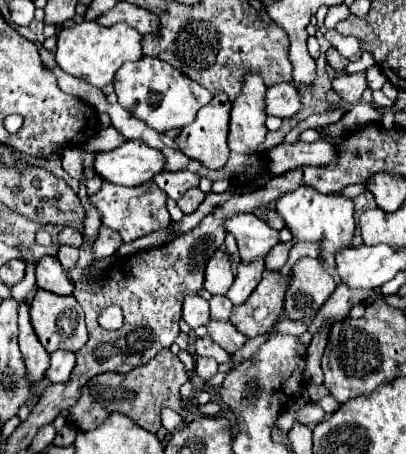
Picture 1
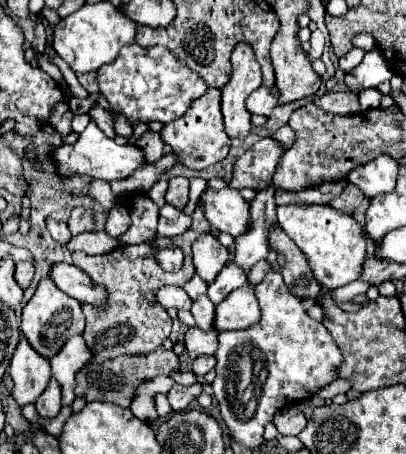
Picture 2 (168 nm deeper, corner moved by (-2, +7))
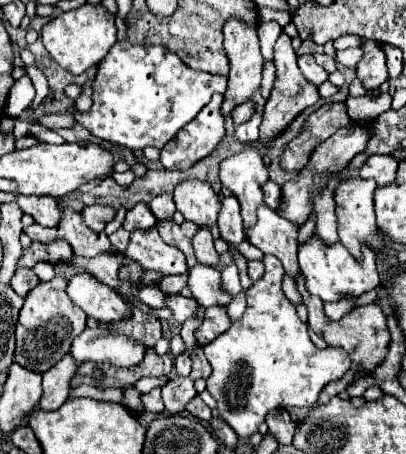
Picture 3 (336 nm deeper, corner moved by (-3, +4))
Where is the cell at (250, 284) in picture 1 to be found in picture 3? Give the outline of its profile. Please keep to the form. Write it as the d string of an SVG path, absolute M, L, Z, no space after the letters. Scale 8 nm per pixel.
M247 147L245 151L221 161L219 177L223 187L231 189L239 199L243 227L249 227L249 223L253 223L253 215L257 215L257 207L263 205L265 199L261 185L269 181L269 173L261 155Z

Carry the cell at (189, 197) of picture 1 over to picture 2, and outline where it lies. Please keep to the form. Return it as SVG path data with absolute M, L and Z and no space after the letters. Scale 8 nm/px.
M172 178L168 182L166 202L172 204L174 208L182 210L186 206L186 202L188 202L188 180L184 180L184 178Z

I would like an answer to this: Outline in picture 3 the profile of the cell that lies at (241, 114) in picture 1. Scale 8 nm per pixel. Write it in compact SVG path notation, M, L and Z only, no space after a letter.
M227 19L225 27L223 27L223 35L225 35L225 51L229 55L229 63L231 63L231 71L229 71L229 85L225 91L225 101L223 101L223 115L227 117L237 105L245 103L261 85L261 69L263 69L263 55L259 49L259 37L253 25L247 25L239 19Z

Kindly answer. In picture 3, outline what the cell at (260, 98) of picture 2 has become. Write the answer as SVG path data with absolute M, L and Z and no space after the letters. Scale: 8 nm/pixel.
M245 101L245 103L241 103L239 107L235 107L235 111L233 111L233 123L235 125L239 125L239 123L243 123L243 121L247 121L251 115L255 113L255 101Z

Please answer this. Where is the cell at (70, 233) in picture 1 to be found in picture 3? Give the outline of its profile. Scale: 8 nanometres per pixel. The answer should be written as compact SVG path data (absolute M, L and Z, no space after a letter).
M87 205L81 211L81 217L89 229L103 231L105 225L115 217L115 211L111 207L103 207L103 205Z

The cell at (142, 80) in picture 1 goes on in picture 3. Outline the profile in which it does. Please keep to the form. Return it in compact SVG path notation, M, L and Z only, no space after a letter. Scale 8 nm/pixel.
M127 39L117 41L109 55L97 65L97 75L93 79L93 105L87 113L75 113L75 119L91 131L91 135L125 145L129 149L141 151L143 147L163 147L167 141L177 135L181 127L185 127L195 115L209 103L213 93L225 93L227 89L227 77L211 75L203 71L189 69L175 53L161 45L131 45Z

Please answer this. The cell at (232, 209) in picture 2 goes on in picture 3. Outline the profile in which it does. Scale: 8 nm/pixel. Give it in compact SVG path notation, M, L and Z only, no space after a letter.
M185 181L173 191L177 211L183 213L187 221L201 227L217 225L217 215L221 211L221 197L201 181Z

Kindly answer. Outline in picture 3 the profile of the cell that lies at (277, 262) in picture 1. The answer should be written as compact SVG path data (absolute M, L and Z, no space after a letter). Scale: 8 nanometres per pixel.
M243 289L237 297L233 297L233 301L231 301L227 307L229 307L229 317L231 317L233 321L241 319L241 315L243 315L243 311L245 311L245 289Z

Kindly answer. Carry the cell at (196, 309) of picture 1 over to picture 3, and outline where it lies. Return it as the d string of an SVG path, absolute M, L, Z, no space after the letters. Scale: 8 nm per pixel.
M143 287L139 291L139 299L143 303L147 303L149 307L159 309L159 307L165 307L165 299L169 299L169 295L167 293L161 293L157 287Z

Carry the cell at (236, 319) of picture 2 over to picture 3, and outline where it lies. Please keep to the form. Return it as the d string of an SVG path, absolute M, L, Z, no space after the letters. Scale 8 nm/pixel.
M209 307L209 309L205 309L205 319L195 333L197 341L201 345L207 345L215 337L219 337L223 331L227 331L231 325L233 325L233 321L227 315L227 307Z

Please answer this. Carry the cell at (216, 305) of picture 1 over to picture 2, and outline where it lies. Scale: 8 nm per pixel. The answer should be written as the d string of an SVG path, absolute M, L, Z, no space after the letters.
M230 260L222 272L216 276L216 280L208 286L208 298L218 304L220 300L224 300L232 290L240 288L242 284L246 284L246 272L244 268L240 268L234 260Z

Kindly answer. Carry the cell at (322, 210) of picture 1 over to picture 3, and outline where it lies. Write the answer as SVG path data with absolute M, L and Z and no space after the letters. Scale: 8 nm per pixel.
M311 235L309 241L299 245L299 269L307 281L309 293L321 297L323 301L337 301L347 295L359 297L365 291L371 291L381 283L379 273L377 273L375 253L367 245L363 245L361 261L357 261L357 259L351 259L349 251L341 243L325 245L321 243L321 239L317 239L317 235Z

